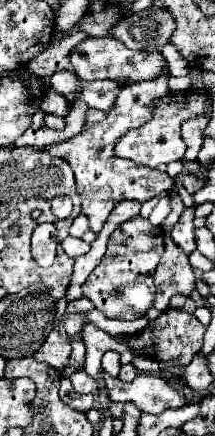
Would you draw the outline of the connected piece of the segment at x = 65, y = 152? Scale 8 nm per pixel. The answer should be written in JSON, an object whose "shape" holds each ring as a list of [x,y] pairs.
{"shape":[[[168,71],[166,75],[162,75],[162,79],[152,79],[150,83],[130,83],[130,87],[122,87],[110,111],[102,113],[98,109],[88,109],[86,125],[78,135],[60,143],[52,143],[48,147],[50,155],[64,159],[72,167],[78,185],[78,195],[82,199],[82,213],[90,221],[90,231],[98,233],[114,205],[120,201],[134,199],[144,203],[160,193],[170,193],[176,189],[168,173],[160,173],[158,169],[150,167],[140,167],[128,159],[120,159],[114,155],[116,141],[130,129],[144,125],[150,119],[152,101],[160,99],[162,95],[168,95]]]}

